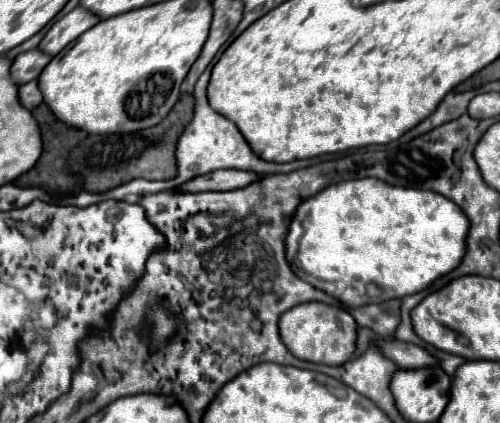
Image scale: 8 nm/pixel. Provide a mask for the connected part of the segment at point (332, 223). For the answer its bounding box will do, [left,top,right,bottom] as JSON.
[286,178,468,306]

